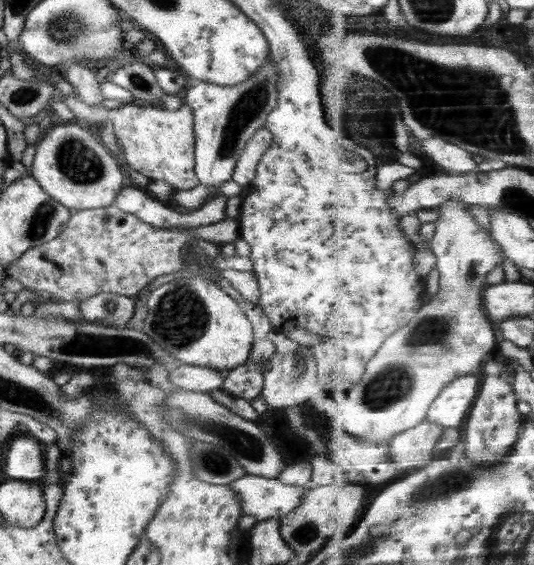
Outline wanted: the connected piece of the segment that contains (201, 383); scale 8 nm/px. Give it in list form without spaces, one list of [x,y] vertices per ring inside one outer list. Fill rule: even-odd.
[[[182,363],[168,372],[171,383],[185,391],[207,393],[221,389],[228,371]]]

